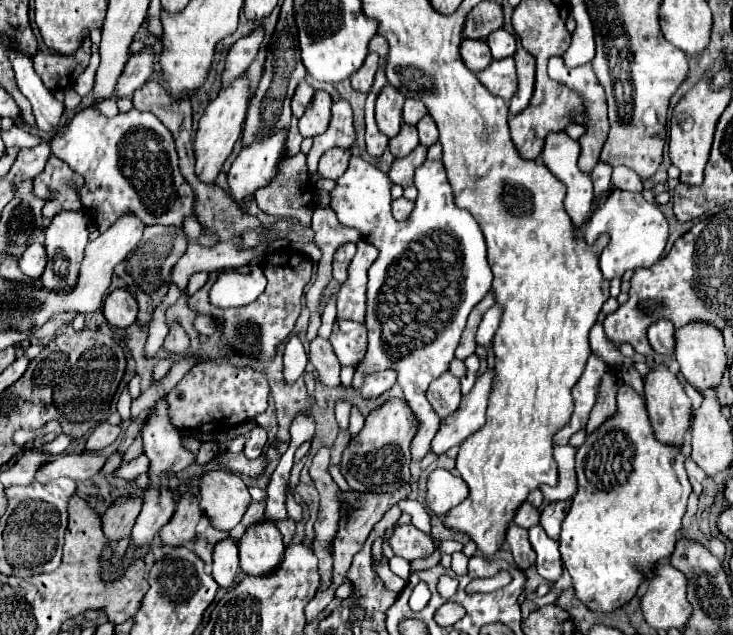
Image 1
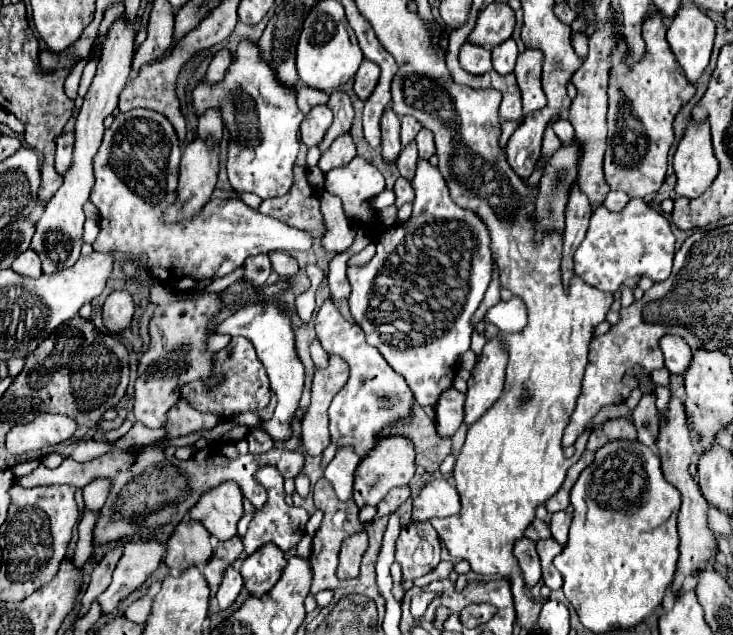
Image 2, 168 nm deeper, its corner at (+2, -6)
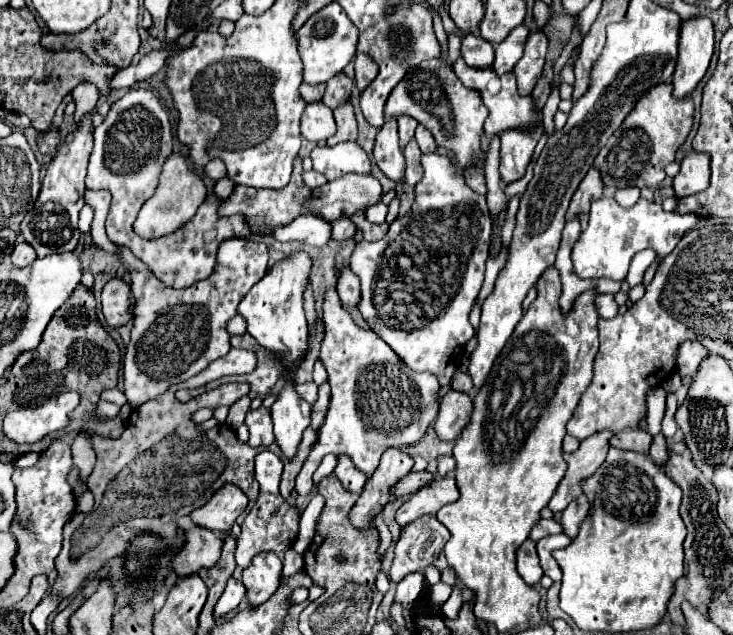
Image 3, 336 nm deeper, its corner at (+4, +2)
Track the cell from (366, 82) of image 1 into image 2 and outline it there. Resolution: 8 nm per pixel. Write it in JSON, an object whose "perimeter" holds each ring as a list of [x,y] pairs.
{"perimeter":[[[363,60],[363,64],[359,66],[357,74],[355,74],[355,94],[361,100],[367,100],[371,96],[371,92],[375,90],[377,82],[379,82],[379,66],[371,60]]]}

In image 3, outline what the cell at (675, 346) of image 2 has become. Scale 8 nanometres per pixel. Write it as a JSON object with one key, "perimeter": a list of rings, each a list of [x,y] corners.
{"perimeter":[[[685,340],[677,350],[677,372],[681,376],[695,376],[701,360],[709,352],[695,340]]]}

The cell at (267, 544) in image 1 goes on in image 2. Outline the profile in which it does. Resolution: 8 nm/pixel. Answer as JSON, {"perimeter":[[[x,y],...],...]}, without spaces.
{"perimeter":[[[267,544],[259,548],[253,556],[247,556],[241,566],[241,576],[245,580],[245,588],[251,596],[267,594],[283,574],[287,560],[275,544]]]}

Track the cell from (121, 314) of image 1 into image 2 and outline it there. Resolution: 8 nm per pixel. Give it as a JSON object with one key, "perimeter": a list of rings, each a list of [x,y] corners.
{"perimeter":[[[115,290],[103,304],[103,324],[109,332],[119,334],[133,320],[133,298],[127,290]]]}

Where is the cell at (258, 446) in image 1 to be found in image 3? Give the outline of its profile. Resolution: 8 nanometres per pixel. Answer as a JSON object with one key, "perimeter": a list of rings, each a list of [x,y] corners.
{"perimeter":[[[259,408],[247,414],[245,424],[249,428],[249,446],[269,446],[271,442],[275,442],[273,436],[273,422],[271,422],[271,414],[269,408]]]}

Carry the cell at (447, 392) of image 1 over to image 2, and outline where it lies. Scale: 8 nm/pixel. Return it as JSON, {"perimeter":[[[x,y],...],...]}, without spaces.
{"perimeter":[[[449,388],[447,392],[441,394],[437,406],[435,406],[435,422],[437,422],[437,432],[441,438],[451,438],[461,422],[463,422],[463,404],[465,404],[465,394],[457,392],[455,388]]]}

